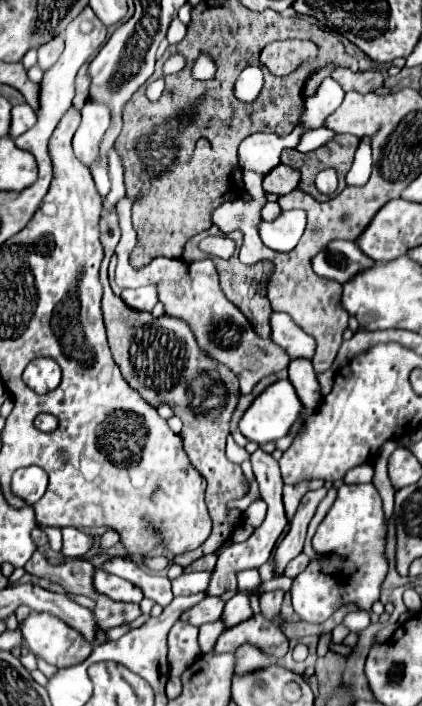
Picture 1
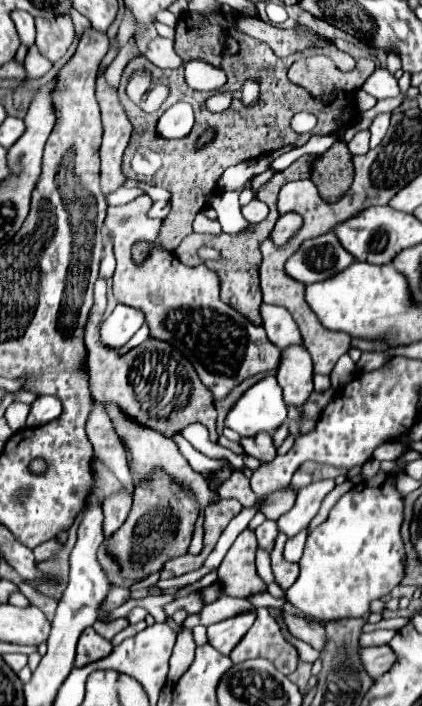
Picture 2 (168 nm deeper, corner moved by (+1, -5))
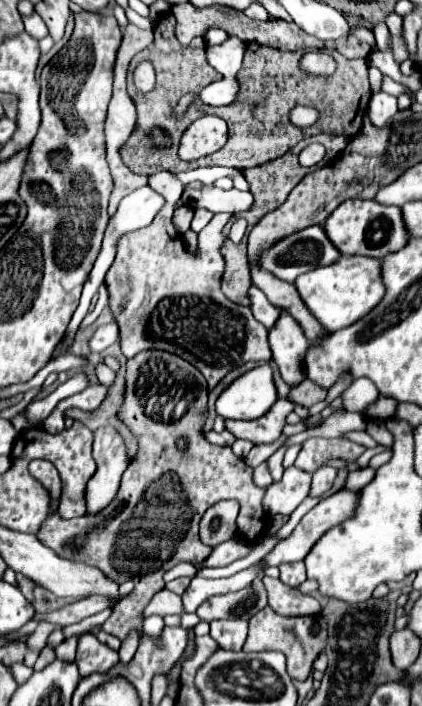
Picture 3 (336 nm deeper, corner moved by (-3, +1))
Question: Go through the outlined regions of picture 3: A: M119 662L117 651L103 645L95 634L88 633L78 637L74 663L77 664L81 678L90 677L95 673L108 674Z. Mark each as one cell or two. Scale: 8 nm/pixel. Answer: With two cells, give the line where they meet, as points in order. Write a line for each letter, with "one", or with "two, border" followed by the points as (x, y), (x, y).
A: one

